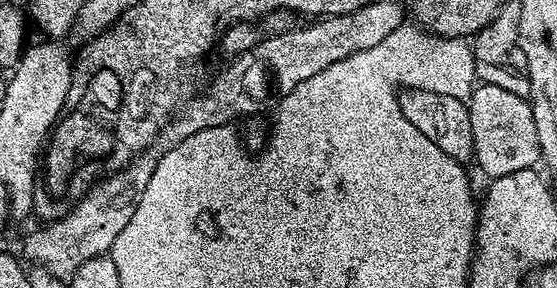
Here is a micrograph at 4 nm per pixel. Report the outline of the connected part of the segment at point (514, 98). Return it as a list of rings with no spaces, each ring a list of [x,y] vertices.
[[[479,84],[468,99],[469,118],[472,122],[474,161],[494,180],[511,174],[513,170],[535,168],[541,162],[535,116],[525,97],[506,91],[494,84]]]

